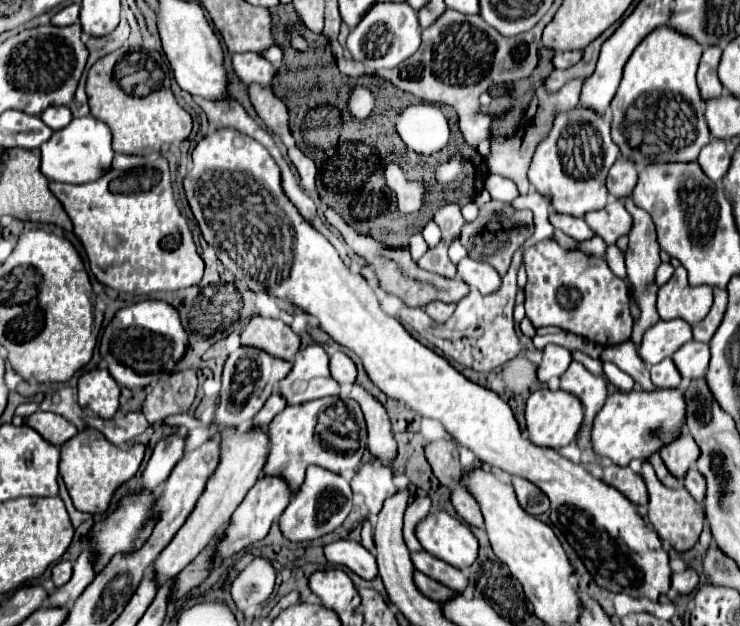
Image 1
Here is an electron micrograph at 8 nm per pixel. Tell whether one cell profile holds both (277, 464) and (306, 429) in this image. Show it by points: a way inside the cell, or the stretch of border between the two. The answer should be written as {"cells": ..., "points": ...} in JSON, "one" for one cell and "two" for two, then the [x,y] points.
{"cells":"one","points":[[282,441],[300,440]]}

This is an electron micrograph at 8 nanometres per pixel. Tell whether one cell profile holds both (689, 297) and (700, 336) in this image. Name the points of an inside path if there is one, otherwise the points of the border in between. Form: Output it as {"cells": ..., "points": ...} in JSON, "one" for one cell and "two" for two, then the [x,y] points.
{"cells":"two","points":[[692,327],[695,327],[697,324],[700,324],[711,311],[714,302],[714,289]]}

